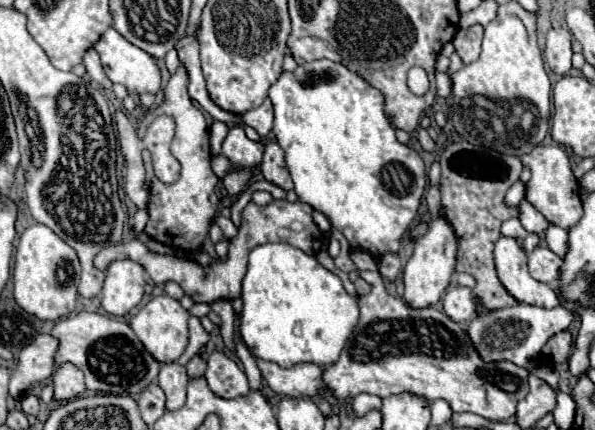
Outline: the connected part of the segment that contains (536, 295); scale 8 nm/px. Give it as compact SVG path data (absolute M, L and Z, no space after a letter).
M501 237L495 243L495 269L501 285L519 303L545 309L557 307L559 295L545 283L535 281L527 271L527 255L513 237Z

